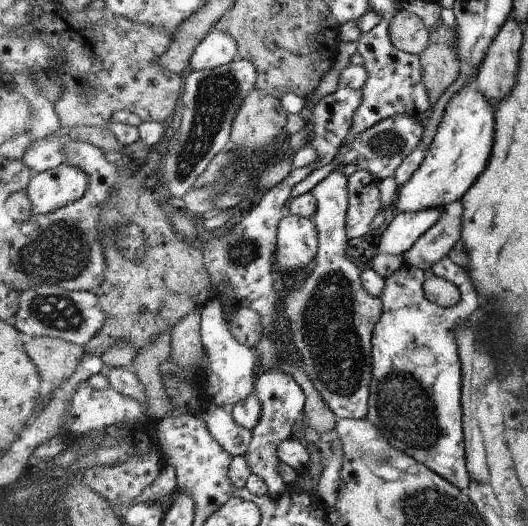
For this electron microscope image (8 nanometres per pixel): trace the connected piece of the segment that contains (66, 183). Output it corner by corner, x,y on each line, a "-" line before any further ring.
61,164
57,169
46,171
45,173
36,174
33,178
32,184
29,185
27,191
29,197
33,201
34,215
47,215
48,213
55,213
58,209
63,209
67,205
71,205
85,197
91,185
91,177
85,169
81,167

